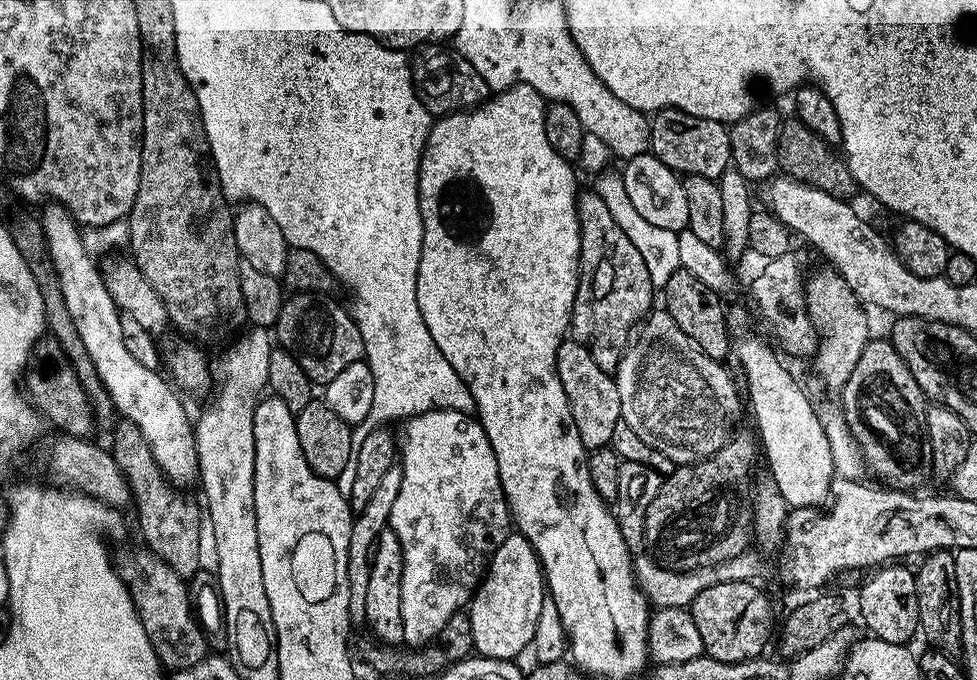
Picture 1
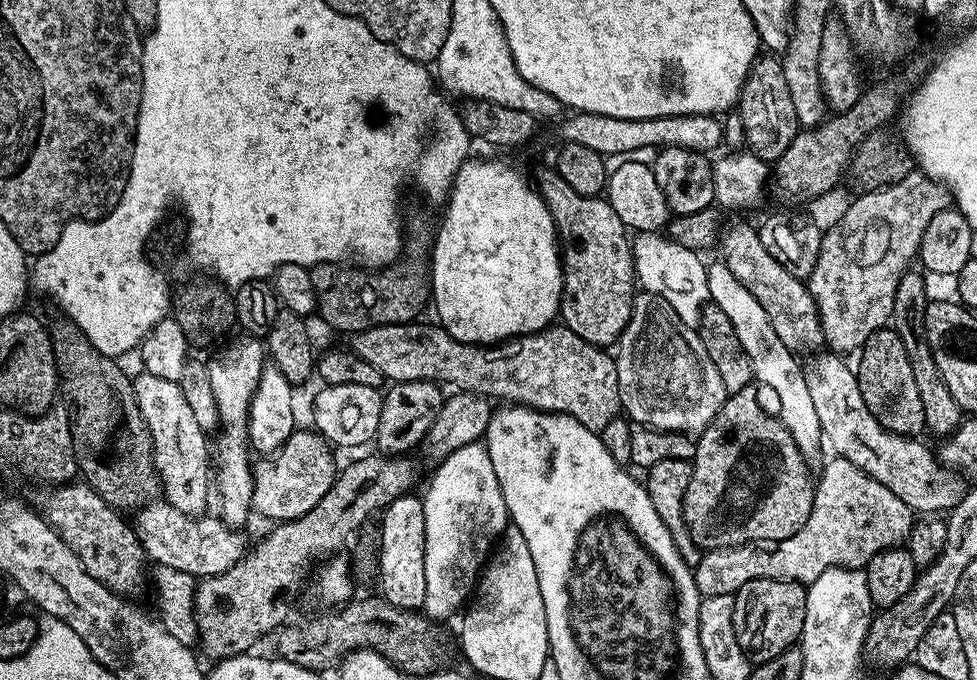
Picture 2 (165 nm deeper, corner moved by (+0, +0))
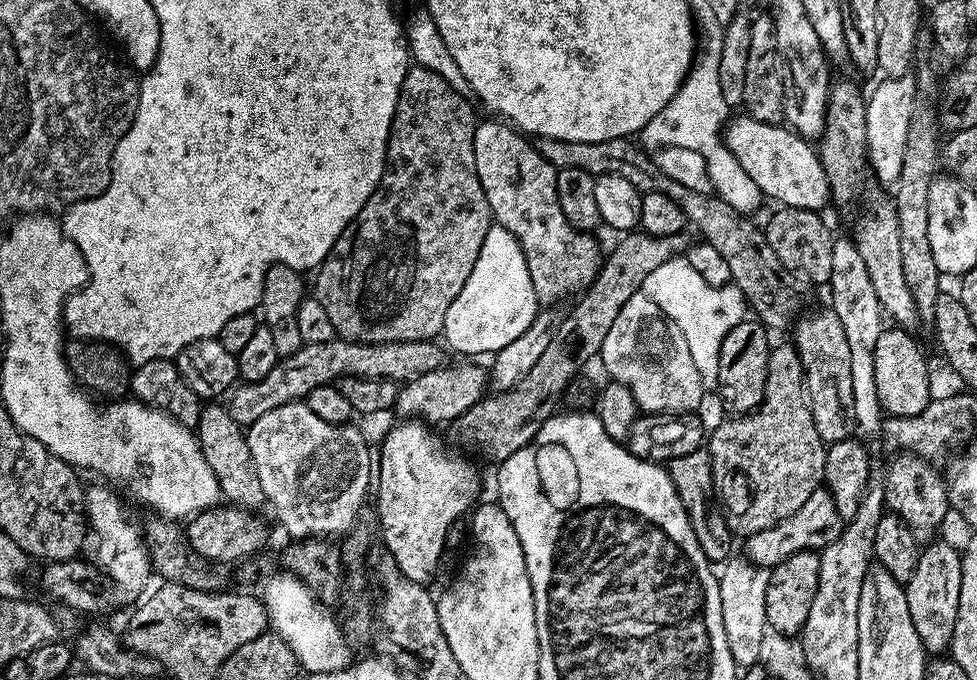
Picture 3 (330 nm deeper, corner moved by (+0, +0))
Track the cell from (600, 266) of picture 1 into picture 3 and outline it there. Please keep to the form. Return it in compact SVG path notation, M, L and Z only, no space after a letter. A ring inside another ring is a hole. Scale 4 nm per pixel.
M481 119L476 126L474 154L478 178L482 182L482 190L486 190L486 198L490 202L495 223L509 228L522 246L526 266L530 270L530 280L534 282L537 301L541 305L552 306L560 302L556 300L562 299L563 296L568 296L571 292L579 293L588 287L602 263L600 244L592 237L591 231L575 228L570 226L570 222L566 222L566 214L562 214L562 206L558 206L556 167L546 158L542 158L535 143L527 135L521 134L511 123L496 120Z

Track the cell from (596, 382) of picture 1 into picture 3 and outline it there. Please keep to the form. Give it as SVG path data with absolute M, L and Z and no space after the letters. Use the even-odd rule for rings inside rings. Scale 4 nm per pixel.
M339 338L331 340L330 342L318 342L317 344L303 344L300 349L296 351L293 356L285 356L279 360L274 366L274 370L270 370L270 374L266 374L266 378L261 380L249 380L247 382L241 383L239 386L241 388L233 387L231 389L230 395L232 397L226 400L226 407L230 418L234 418L234 422L238 422L242 426L249 426L250 424L257 422L258 418L261 418L262 414L267 414L270 410L275 410L278 406L284 406L287 403L292 403L295 401L303 401L315 388L320 388L324 384L332 384L333 382L339 381L341 376L365 376L366 378L378 378L379 380L394 380L397 382L407 382L411 380L412 377L421 375L426 371L432 371L435 368L443 365L446 358L440 353L439 343L430 340L414 340L412 342L382 342L381 344L363 344L362 342L354 342L353 340L341 340Z

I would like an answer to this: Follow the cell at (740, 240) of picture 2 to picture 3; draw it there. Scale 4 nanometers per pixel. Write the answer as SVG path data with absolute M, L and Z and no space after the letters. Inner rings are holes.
M831 310L803 316L795 321L794 343L802 358L804 387L808 390L808 405L814 414L814 422L818 426L821 438L828 444L847 440L854 432L854 385L850 376L850 351L846 333L837 314Z

